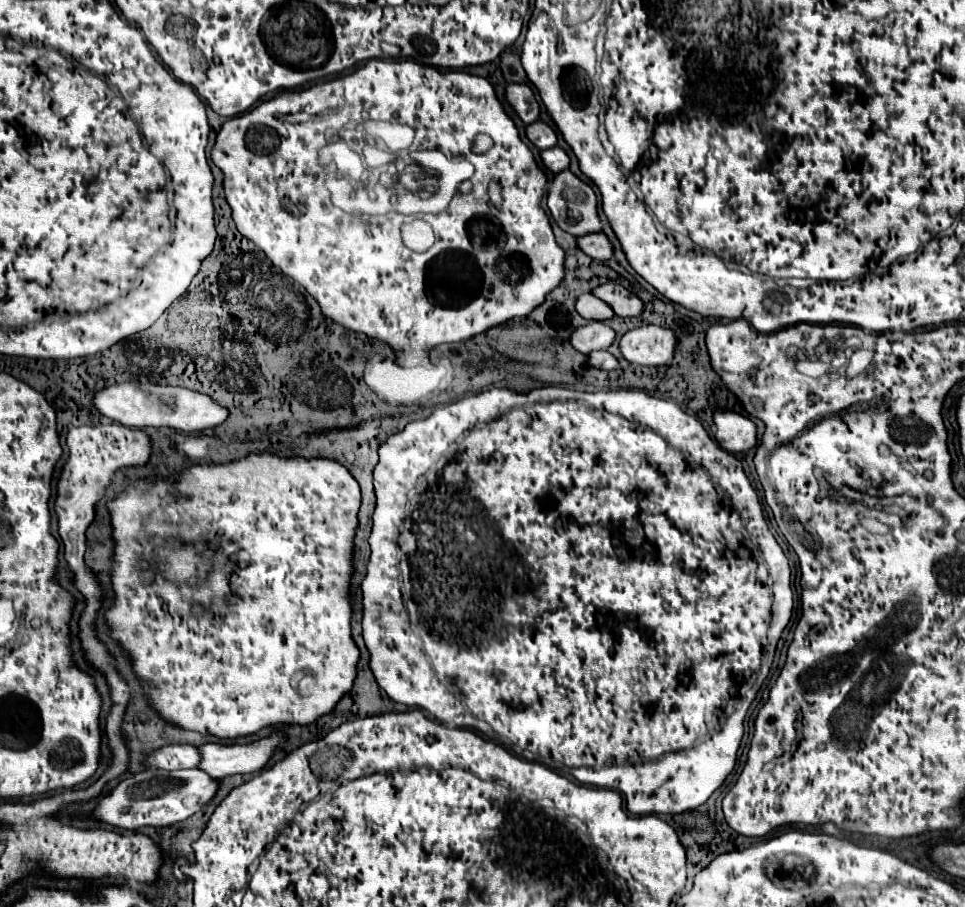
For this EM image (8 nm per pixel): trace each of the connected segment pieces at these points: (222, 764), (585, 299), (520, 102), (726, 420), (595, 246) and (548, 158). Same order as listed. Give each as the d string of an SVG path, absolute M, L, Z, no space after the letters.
M275 731L273 737L261 739L253 745L219 745L205 743L199 749L201 761L197 769L205 771L211 779L223 779L237 773L255 773L265 767L275 747L287 737L281 731Z
M579 295L575 301L575 311L587 321L607 321L613 317L611 307L605 307L605 303L597 301L593 295Z
M519 83L507 85L505 87L505 99L525 125L539 119L539 103L537 103L529 85L519 85Z
M733 411L715 413L715 439L729 453L747 453L757 443L757 429L751 419Z
M601 231L577 237L577 245L585 255L589 255L589 257L593 257L597 261L609 261L613 257L613 247L611 247L609 239Z
M551 147L541 151L541 161L551 173L559 173L569 167L569 155L561 147Z

